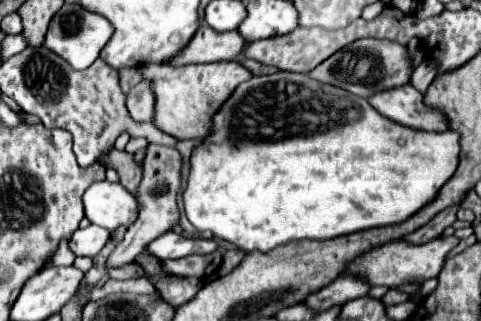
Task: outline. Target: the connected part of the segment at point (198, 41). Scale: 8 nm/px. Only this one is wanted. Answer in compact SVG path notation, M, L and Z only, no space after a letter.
M201 25L201 31L193 37L193 43L185 47L181 59L173 59L175 65L187 63L215 63L215 61L235 61L247 47L247 41L239 31L219 33L209 25Z

